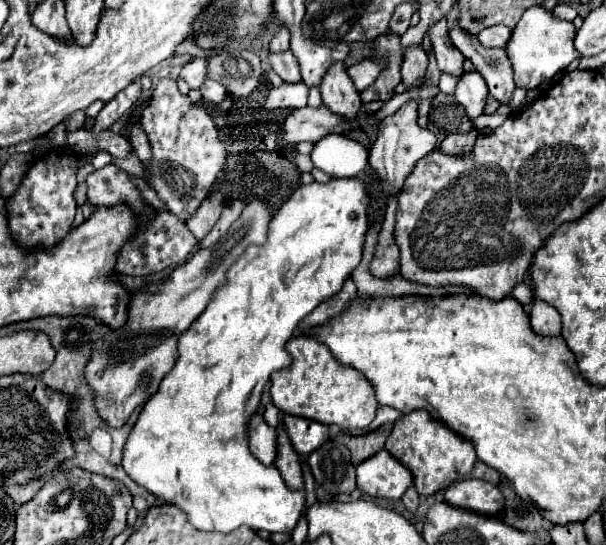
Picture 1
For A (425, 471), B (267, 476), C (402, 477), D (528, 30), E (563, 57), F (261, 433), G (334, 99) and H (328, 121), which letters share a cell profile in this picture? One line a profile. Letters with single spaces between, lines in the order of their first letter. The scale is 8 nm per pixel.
A
B
C
D E
F
G
H

